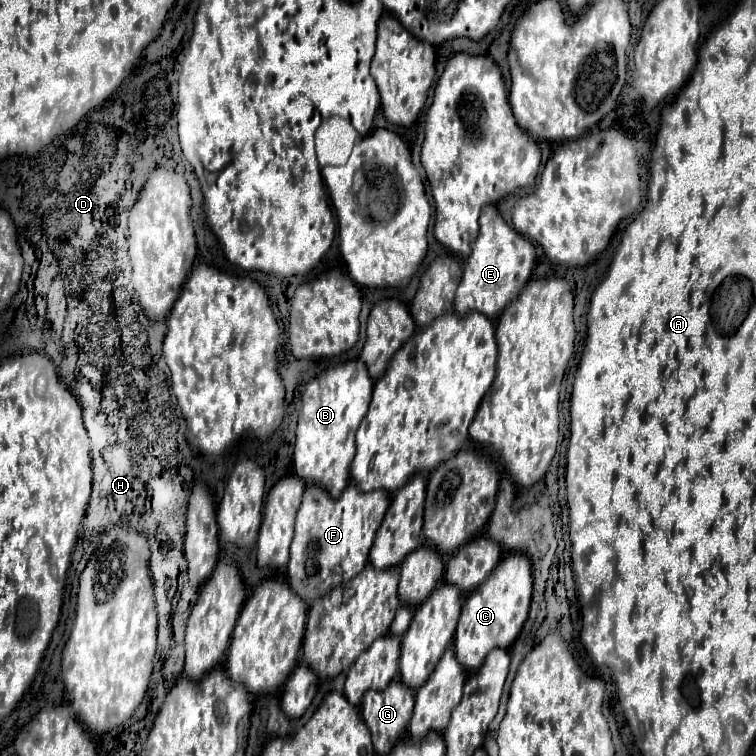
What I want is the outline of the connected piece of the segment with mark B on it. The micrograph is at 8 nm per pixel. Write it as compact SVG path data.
M360 359L344 361L330 371L324 371L302 393L302 411L296 427L294 473L306 483L324 485L332 497L338 497L350 481L350 463L354 457L356 429L368 409L372 397L372 377Z

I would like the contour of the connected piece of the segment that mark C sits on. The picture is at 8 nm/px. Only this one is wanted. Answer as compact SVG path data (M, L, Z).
M508 553L506 557L502 557L500 565L496 565L496 569L488 575L488 581L484 581L484 585L480 585L476 593L470 593L466 597L454 635L454 647L460 665L466 667L468 673L478 671L478 667L492 649L508 649L514 643L528 617L532 581L534 577L530 559L524 557L524 553Z

